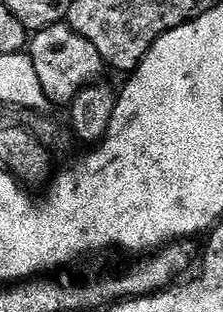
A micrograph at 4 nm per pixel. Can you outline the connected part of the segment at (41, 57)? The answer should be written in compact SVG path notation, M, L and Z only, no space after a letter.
M69 23L53 24L33 33L28 40L28 55L32 66L36 68L36 78L40 78L40 86L44 94L55 105L65 105L73 100L74 95L87 84L93 84L104 71L100 58L100 50L88 42L88 38L80 38L70 29Z

